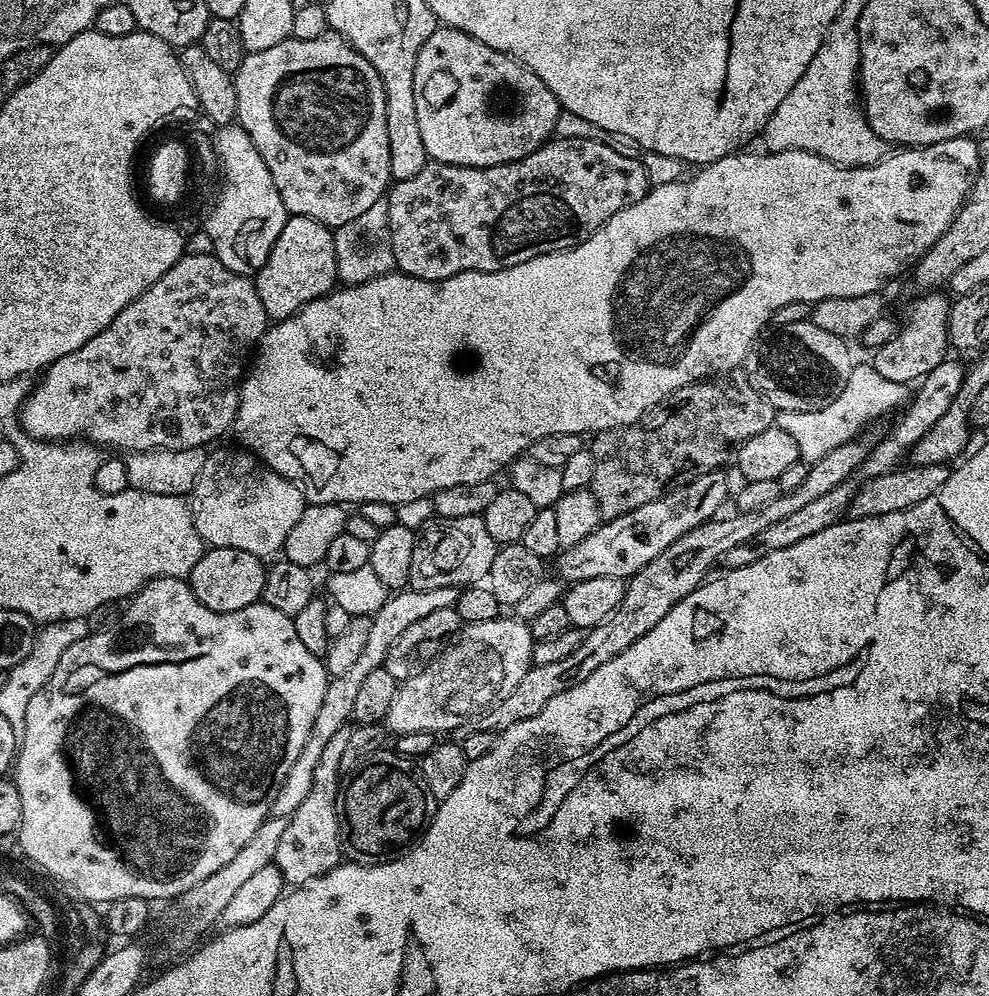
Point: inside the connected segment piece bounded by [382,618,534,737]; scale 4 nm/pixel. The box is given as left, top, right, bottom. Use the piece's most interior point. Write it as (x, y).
(466, 681)

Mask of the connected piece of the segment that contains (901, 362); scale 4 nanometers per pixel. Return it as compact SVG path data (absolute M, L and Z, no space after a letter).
M933 290L917 295L915 297L917 300L909 306L908 313L904 316L904 324L902 320L902 323L896 329L896 333L890 338L890 342L886 342L886 346L875 349L874 367L878 370L878 374L882 374L882 378L890 378L890 382L911 385L913 382L923 380L926 374L930 374L930 370L934 370L934 366L938 366L949 355L948 309L950 300L949 297L944 297L944 294L943 291Z

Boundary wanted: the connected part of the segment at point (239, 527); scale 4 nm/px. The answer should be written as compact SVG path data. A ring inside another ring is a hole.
M235 447L220 448L217 452L209 451L205 455L204 465L190 493L194 526L205 545L246 550L255 556L268 558L271 552L279 553L283 549L286 534L290 534L294 522L302 518L302 510L306 506L304 494L295 482L280 476L274 469L267 468L264 461L257 456L253 456L243 447Z

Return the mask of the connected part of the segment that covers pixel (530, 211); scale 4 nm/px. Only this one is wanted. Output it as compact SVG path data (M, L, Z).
M552 138L526 158L485 168L429 162L414 178L395 181L387 193L390 242L396 267L423 280L445 280L463 272L497 272L542 254L588 240L618 210L638 202L650 185L640 160L625 158L602 142Z

